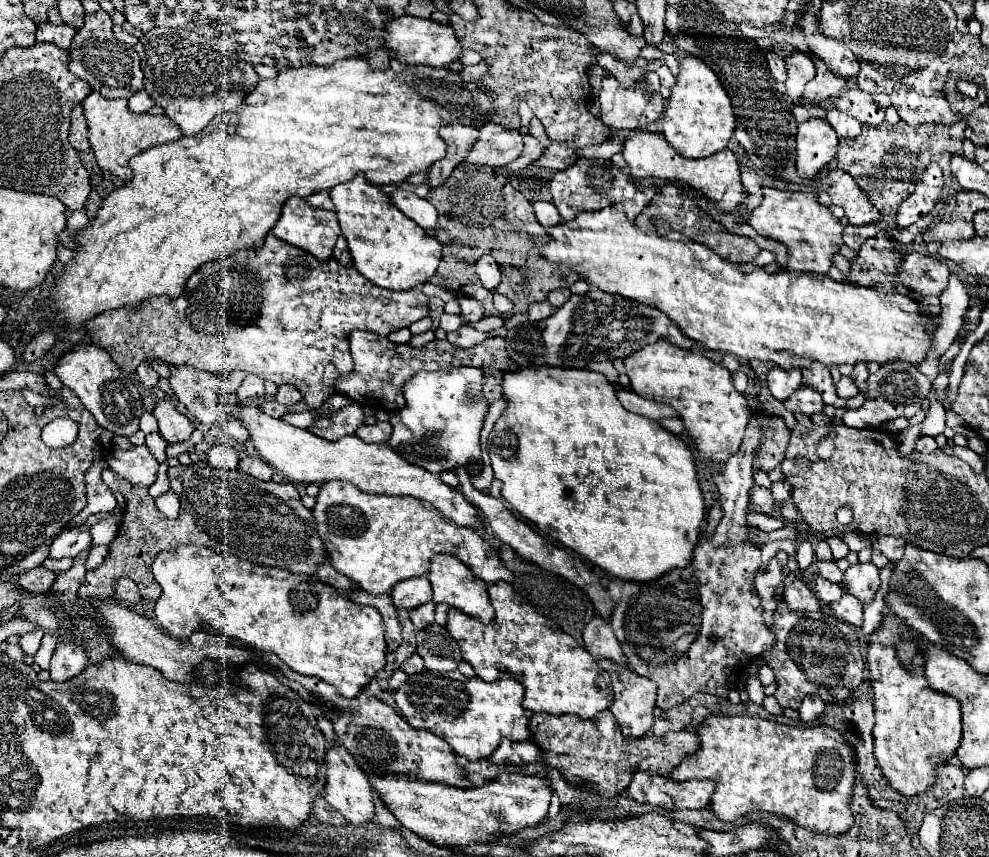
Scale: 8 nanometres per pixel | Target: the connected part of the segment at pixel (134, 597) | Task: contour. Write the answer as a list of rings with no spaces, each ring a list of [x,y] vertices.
[[[118,578],[116,580],[116,590],[114,590],[114,600],[120,604],[128,604],[134,606],[140,602],[140,592],[136,582],[132,582],[130,578]]]

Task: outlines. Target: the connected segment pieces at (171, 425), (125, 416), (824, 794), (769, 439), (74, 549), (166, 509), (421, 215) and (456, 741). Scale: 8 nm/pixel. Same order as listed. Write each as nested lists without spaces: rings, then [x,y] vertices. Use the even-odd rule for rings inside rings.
[[[158,402],[158,406],[152,412],[158,418],[160,424],[160,434],[168,444],[174,442],[184,442],[192,436],[196,426],[188,416],[178,412],[172,402]]]
[[[76,346],[58,362],[56,376],[64,386],[72,388],[78,394],[86,410],[104,430],[130,438],[140,428],[140,416],[144,412],[144,386],[136,374],[124,374],[124,370],[120,370],[112,358],[108,358],[108,352],[100,350],[98,346]]]
[[[706,716],[698,728],[700,748],[688,756],[668,778],[674,782],[682,780],[712,780],[716,790],[710,800],[710,810],[724,822],[734,822],[750,812],[772,812],[794,824],[808,828],[812,832],[828,832],[830,836],[840,836],[848,832],[854,824],[850,812],[850,794],[854,786],[856,762],[854,750],[846,744],[846,738],[828,728],[796,728],[752,716]]]
[[[770,418],[768,428],[764,428],[762,444],[756,450],[758,456],[758,468],[762,472],[772,472],[780,462],[784,460],[784,450],[790,442],[790,432],[786,430],[786,424],[782,418]]]
[[[80,524],[80,526],[72,526],[66,528],[50,546],[50,558],[76,558],[80,552],[88,550],[92,544],[92,536],[90,536],[90,528]]]
[[[168,490],[168,492],[162,494],[162,496],[158,496],[158,498],[156,498],[156,506],[158,506],[168,518],[176,518],[176,516],[178,516],[178,510],[180,510],[178,496],[172,494],[172,490]]]
[[[394,190],[390,194],[390,202],[400,210],[404,212],[408,218],[412,218],[418,226],[422,228],[436,228],[438,224],[438,214],[436,214],[436,208],[424,200],[424,198],[418,198],[414,192],[406,192],[406,190]]]
[[[458,670],[452,672],[428,672],[408,676],[406,684],[394,692],[394,702],[404,720],[420,730],[426,728],[444,738],[456,754],[468,760],[482,760],[496,750],[500,738],[512,742],[530,740],[528,716],[520,706],[522,688],[512,676],[502,674],[496,682],[484,682],[480,678],[466,678]]]

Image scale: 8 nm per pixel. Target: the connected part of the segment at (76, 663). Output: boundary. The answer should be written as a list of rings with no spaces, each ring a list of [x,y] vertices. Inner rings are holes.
[[[58,644],[50,662],[50,680],[66,682],[84,672],[88,664],[88,656],[84,654],[84,650],[80,650],[80,646]]]

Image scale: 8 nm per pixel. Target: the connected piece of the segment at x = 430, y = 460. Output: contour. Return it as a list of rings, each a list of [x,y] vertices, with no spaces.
[[[456,368],[456,370],[436,370],[436,372],[416,372],[406,384],[404,384],[404,398],[406,398],[406,406],[400,408],[398,412],[394,412],[390,416],[390,424],[392,424],[392,436],[390,436],[390,446],[406,460],[406,462],[412,462],[416,466],[422,466],[424,470],[432,472],[432,474],[440,474],[440,472],[446,472],[446,470],[454,470],[454,468],[468,468],[470,464],[472,466],[482,466],[482,456],[480,456],[480,430],[484,426],[484,420],[486,420],[486,414],[488,414],[488,402],[482,394],[482,384],[484,384],[484,374],[482,370],[478,368]]]

